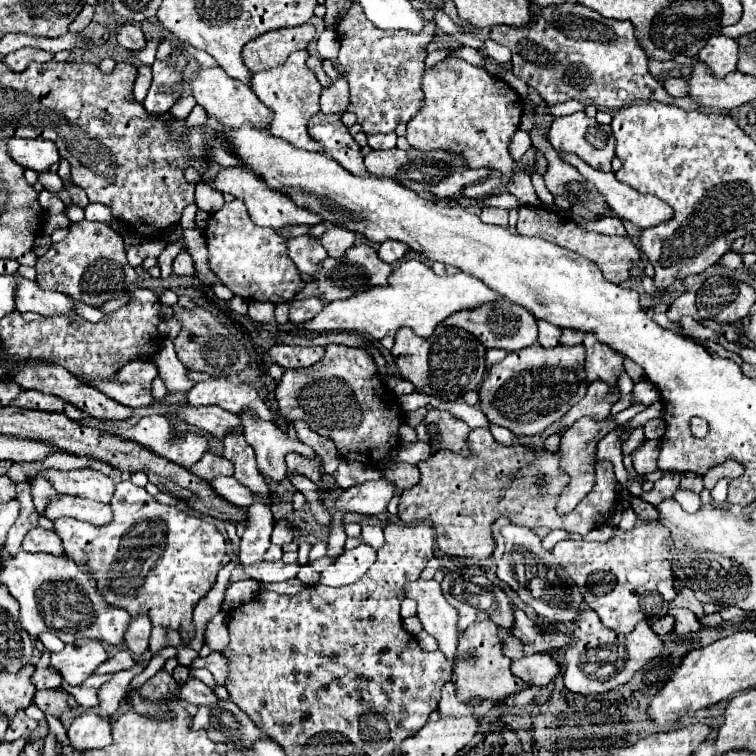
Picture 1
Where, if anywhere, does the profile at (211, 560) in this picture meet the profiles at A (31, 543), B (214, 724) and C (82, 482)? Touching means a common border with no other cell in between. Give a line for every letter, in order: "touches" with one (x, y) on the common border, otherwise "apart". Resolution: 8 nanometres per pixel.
A: touches (60, 540)
B: apart
C: touches (113, 493)

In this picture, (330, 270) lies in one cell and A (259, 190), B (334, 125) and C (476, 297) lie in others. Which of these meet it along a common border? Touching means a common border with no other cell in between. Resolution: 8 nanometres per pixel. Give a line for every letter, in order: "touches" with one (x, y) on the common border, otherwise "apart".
A: apart
B: apart
C: touches (365, 291)

